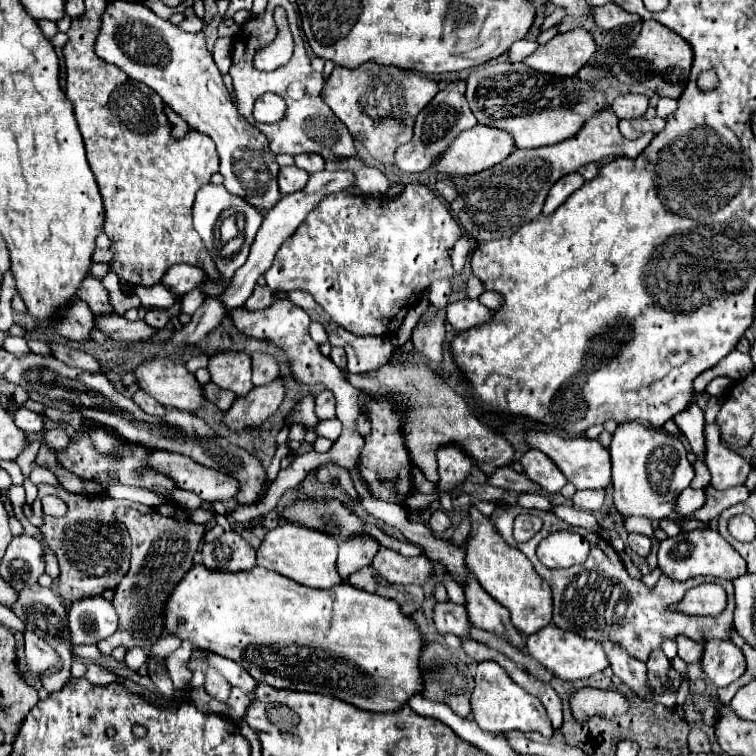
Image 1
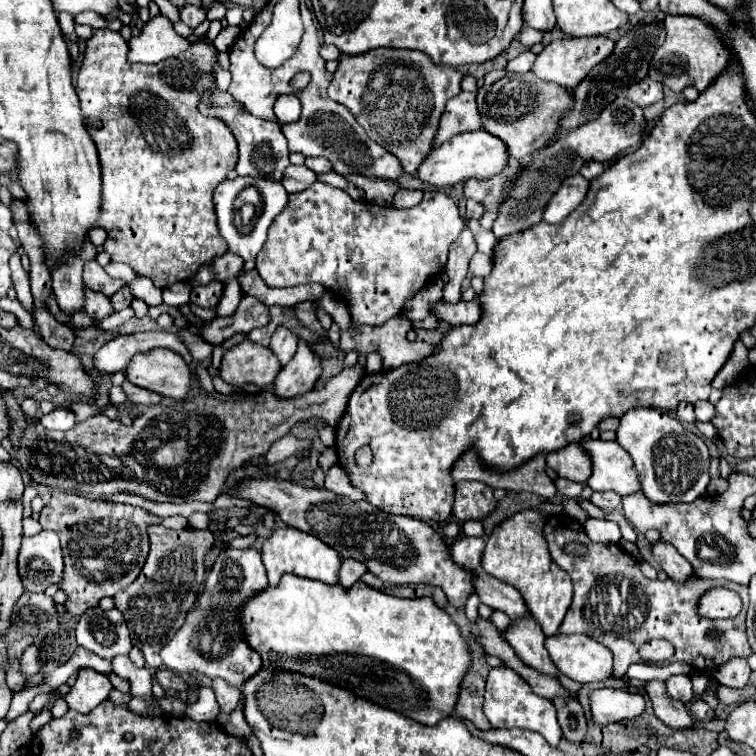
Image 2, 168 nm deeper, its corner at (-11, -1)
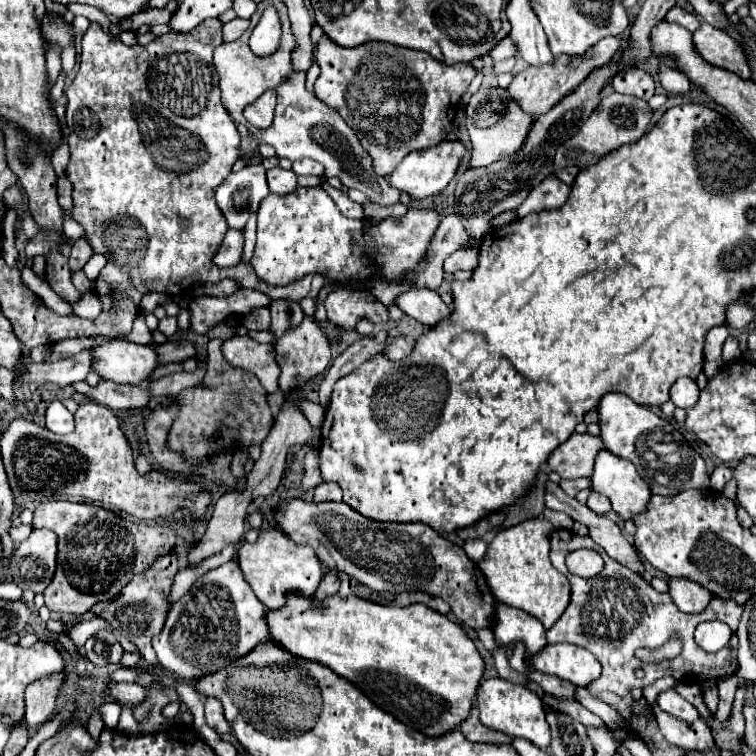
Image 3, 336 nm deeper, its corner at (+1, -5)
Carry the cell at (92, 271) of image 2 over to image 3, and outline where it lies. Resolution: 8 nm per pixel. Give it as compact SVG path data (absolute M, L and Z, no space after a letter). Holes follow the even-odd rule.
M64 235L64 241L62 243L70 243L70 257L68 257L68 263L70 263L70 269L72 271L78 271L84 267L84 263L90 259L90 255L94 253L88 239L86 237L80 237L80 239L70 239Z

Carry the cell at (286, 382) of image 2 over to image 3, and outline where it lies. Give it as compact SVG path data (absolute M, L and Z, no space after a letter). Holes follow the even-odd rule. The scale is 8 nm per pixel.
M304 317L296 327L290 327L280 341L276 341L276 359L280 363L280 389L288 391L292 387L304 387L314 375L320 375L330 363L330 341L314 317Z

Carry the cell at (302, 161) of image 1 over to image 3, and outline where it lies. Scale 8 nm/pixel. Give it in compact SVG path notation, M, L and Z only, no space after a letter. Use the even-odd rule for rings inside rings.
M298 159L298 161L294 161L292 171L296 175L318 175L320 177L324 173L324 167L314 159Z

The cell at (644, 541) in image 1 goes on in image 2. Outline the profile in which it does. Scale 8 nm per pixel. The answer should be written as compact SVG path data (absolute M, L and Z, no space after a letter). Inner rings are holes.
M658 541L652 545L652 555L662 571L668 573L672 581L684 583L692 575L692 565L666 541Z

